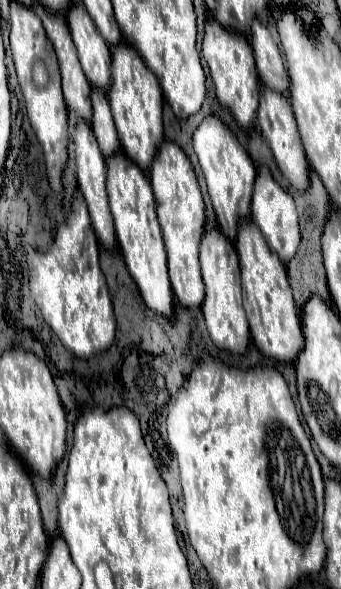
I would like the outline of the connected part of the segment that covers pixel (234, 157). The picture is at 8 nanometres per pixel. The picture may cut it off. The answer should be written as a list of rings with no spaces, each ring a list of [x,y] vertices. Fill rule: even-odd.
[[[209,115],[203,119],[203,123],[193,133],[193,149],[199,157],[209,197],[213,203],[213,209],[217,213],[219,229],[235,241],[239,219],[249,219],[251,215],[251,195],[253,195],[253,183],[257,177],[257,167],[249,153],[243,149],[243,145],[237,141],[233,131],[215,115]]]

